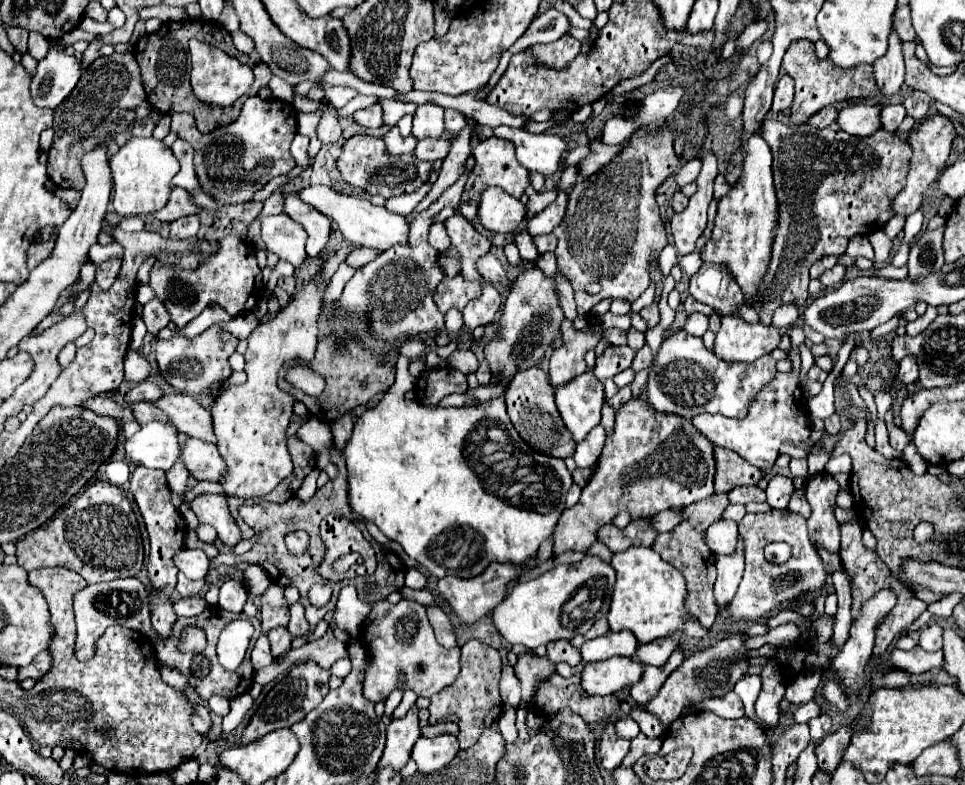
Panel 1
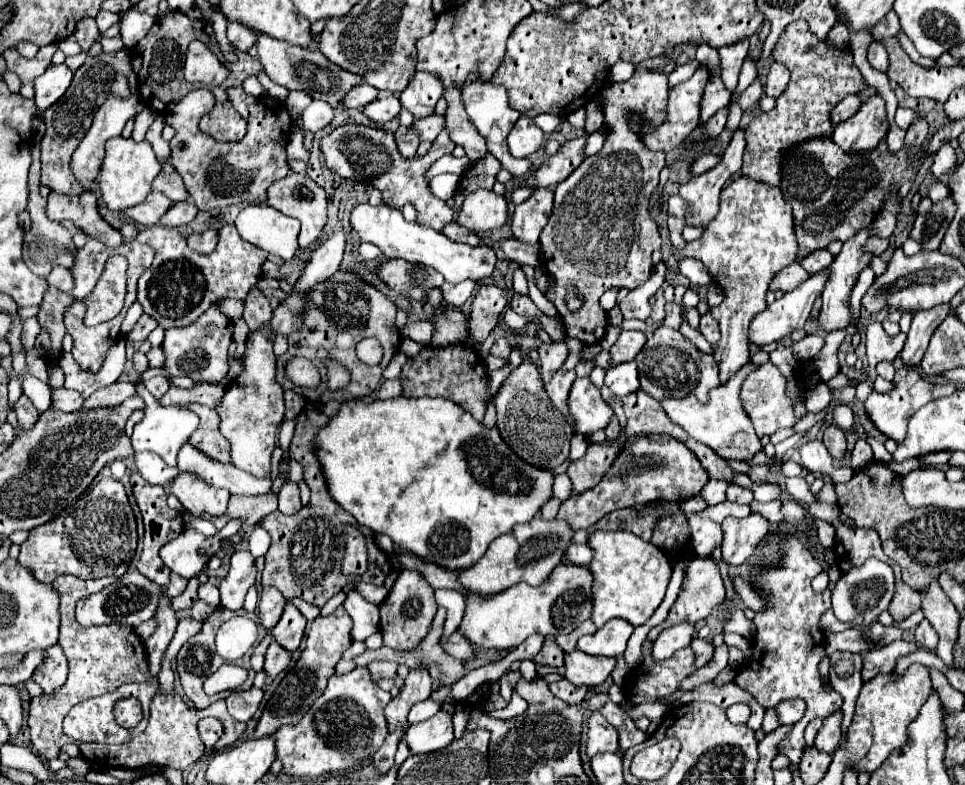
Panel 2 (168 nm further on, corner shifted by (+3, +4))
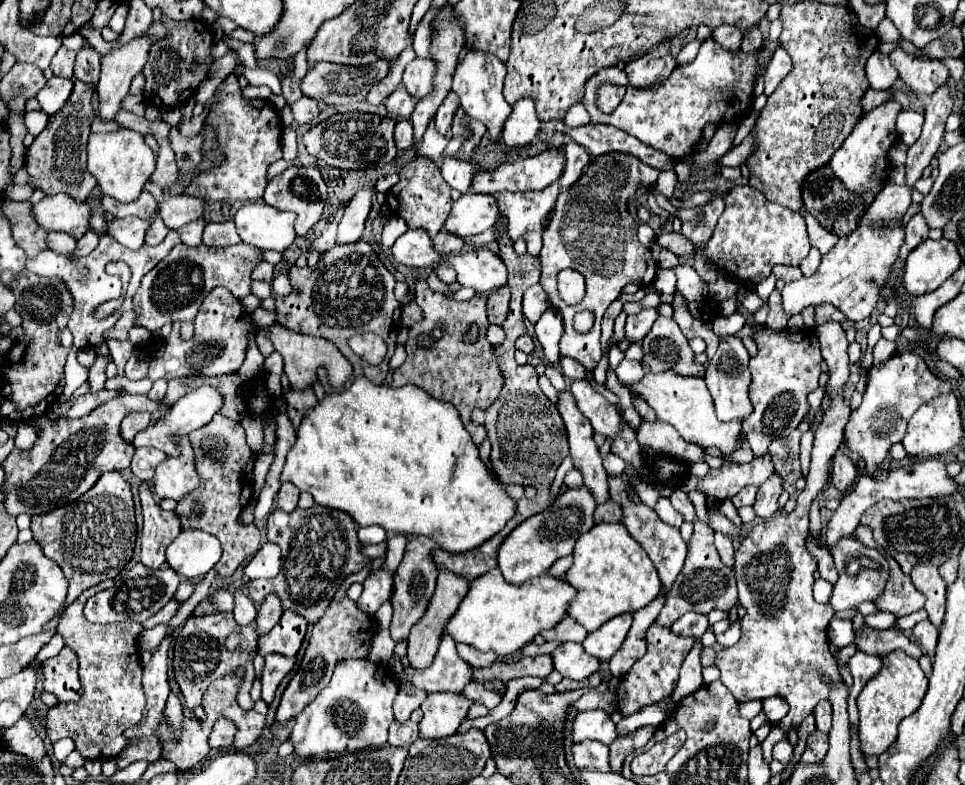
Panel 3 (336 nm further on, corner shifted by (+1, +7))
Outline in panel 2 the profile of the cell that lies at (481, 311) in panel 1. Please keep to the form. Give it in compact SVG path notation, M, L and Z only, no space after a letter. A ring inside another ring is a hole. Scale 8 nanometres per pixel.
M467 279L457 284L443 283L440 289L443 298L449 305L460 308L471 296L476 284L476 282Z

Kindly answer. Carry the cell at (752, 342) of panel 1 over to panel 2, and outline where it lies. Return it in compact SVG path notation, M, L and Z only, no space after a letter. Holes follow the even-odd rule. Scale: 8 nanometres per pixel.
M822 270L818 274L812 274L806 282L802 282L796 290L792 292L786 292L780 300L774 300L774 304L770 304L764 312L760 312L760 316L754 316L752 318L752 324L748 328L748 342L752 346L766 346L770 342L776 342L780 338L786 338L790 336L794 330L800 330L804 328L808 316L810 316L810 310L812 310L812 304L816 300L816 296L822 292L824 288L824 282L828 278L828 270Z

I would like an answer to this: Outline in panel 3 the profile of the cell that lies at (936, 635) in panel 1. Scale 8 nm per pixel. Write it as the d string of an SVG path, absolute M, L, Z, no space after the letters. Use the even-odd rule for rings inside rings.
M926 619L926 621L920 621L914 629L912 629L914 637L916 637L916 643L920 645L920 649L928 655L934 653L936 649L936 641L938 641L938 629Z

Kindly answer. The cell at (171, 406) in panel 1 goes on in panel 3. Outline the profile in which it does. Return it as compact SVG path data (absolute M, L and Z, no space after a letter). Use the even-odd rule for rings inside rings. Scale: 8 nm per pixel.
M216 413L206 427L196 429L188 437L190 437L190 443L194 449L194 461L196 461L198 475L202 477L202 485L198 489L194 489L194 493L190 493L190 499L192 497L200 499L204 503L204 513L202 515L192 513L190 511L192 501L184 501L184 499L178 501L174 513L178 515L180 527L184 531L186 529L202 529L220 539L222 561L216 563L214 571L216 571L216 577L230 577L248 557L252 557L256 553L256 549L260 547L260 539L262 539L260 529L256 525L240 521L240 513L248 505L248 501L254 493L254 479L246 479L246 475L250 473L252 457L256 457L256 455L246 445L246 437L244 437L244 429L242 429L240 421L228 419L220 413ZM186 511L190 511L188 517L184 517Z

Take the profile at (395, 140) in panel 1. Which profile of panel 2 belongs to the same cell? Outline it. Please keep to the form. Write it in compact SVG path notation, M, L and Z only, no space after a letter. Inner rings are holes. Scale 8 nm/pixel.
M434 114L432 118L426 118L426 120L416 120L410 126L410 130L418 132L420 140L430 140L430 142L436 140L436 136L440 134L442 128L444 128L444 116L438 116L438 114Z

